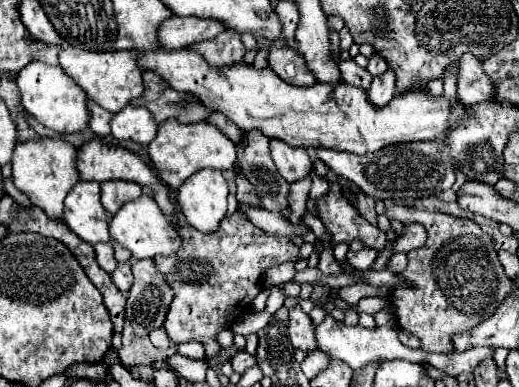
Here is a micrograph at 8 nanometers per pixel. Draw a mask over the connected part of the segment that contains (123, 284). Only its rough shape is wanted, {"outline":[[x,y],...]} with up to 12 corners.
{"outline":[[117,263],[111,275],[123,295],[129,293],[133,283],[131,263]]}

